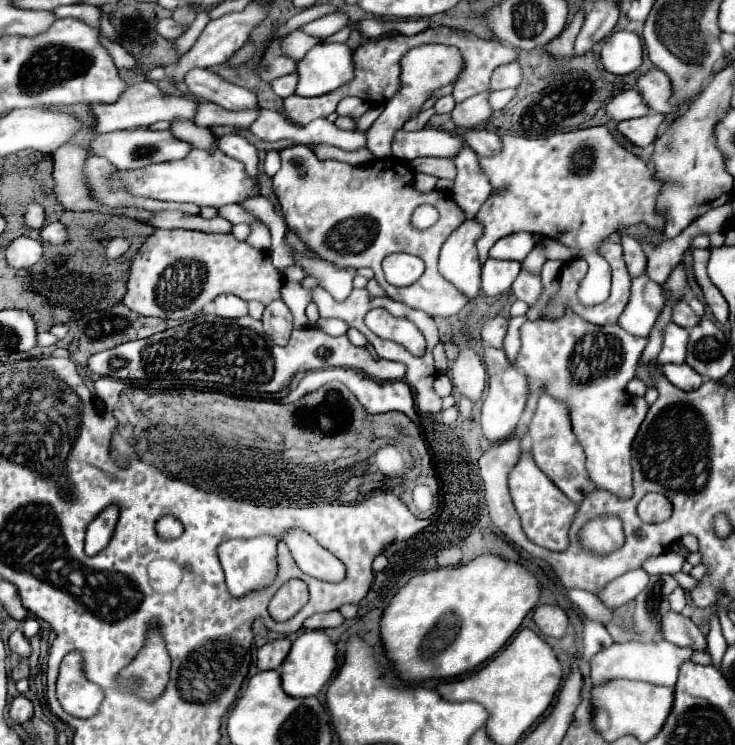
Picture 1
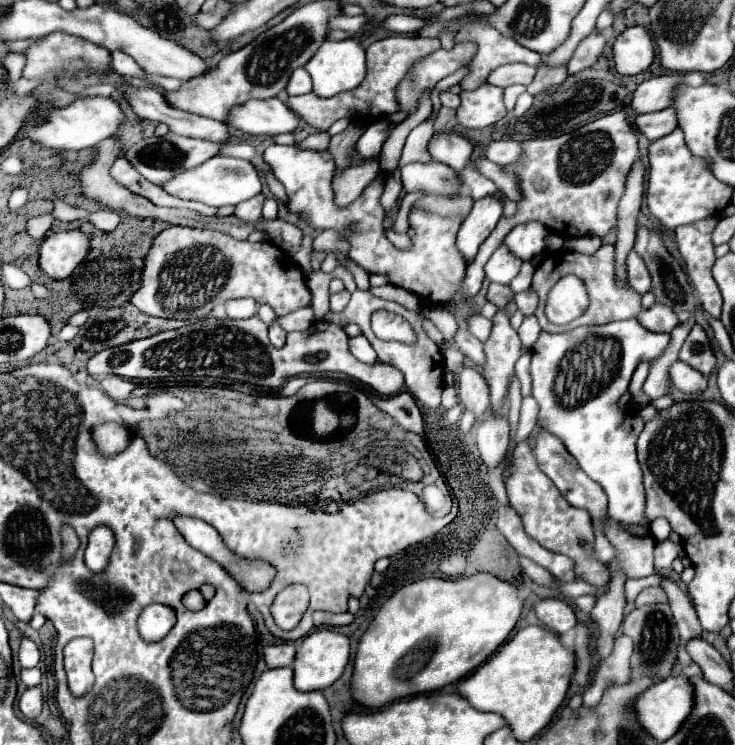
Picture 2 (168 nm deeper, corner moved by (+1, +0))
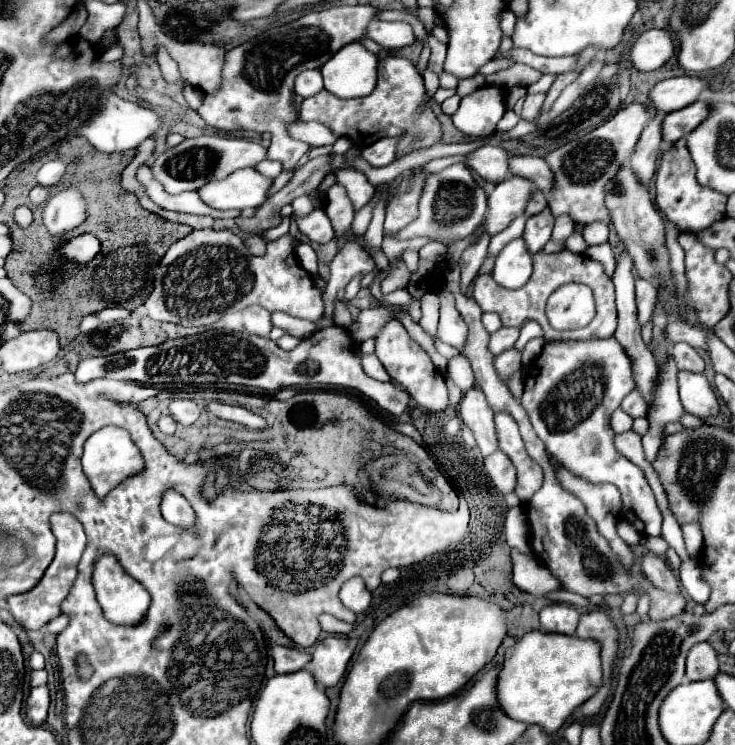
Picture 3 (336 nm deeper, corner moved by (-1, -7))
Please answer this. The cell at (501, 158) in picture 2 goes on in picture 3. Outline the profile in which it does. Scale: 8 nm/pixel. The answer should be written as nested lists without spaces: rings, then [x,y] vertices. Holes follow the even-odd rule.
[[[511,156],[509,158],[511,176],[523,176],[531,180],[537,188],[547,192],[553,186],[553,174],[543,158],[537,156]]]

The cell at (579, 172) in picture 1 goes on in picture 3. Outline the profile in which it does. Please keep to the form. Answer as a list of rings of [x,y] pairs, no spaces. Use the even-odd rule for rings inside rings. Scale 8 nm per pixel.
[[[641,104],[621,108],[609,122],[587,132],[585,136],[563,144],[549,152],[545,162],[553,172],[553,188],[547,192],[547,204],[555,218],[567,214],[575,224],[587,226],[593,222],[611,224],[611,212],[605,206],[605,184],[611,182],[625,160],[635,150],[635,144],[649,120],[649,112]]]

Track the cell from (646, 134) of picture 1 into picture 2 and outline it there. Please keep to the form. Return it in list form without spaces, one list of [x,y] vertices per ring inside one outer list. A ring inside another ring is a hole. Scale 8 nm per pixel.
[[[669,107],[663,111],[639,115],[635,119],[635,125],[647,139],[655,141],[655,139],[661,139],[661,137],[665,137],[677,129],[677,125],[679,125],[677,123],[677,111],[673,107]]]

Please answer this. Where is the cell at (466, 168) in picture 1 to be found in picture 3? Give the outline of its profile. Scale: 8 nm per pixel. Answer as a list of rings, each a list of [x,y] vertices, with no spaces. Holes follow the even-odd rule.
[[[535,188],[533,194],[531,194],[531,200],[529,200],[529,204],[527,204],[527,210],[525,210],[525,214],[527,214],[527,216],[533,216],[533,214],[539,214],[539,212],[543,212],[545,208],[547,208],[545,194],[543,194],[539,188]]]

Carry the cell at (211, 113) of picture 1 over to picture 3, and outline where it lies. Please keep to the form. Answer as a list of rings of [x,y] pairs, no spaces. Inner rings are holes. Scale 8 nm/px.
[[[295,120],[287,126],[287,132],[293,140],[301,140],[307,142],[309,146],[325,146],[325,144],[333,144],[335,136],[331,134],[331,130],[319,122],[303,122],[303,120]]]

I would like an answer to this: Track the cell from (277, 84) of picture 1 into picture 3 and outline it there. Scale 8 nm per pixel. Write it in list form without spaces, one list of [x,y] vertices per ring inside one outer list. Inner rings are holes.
[[[305,70],[295,78],[295,94],[299,94],[301,98],[315,96],[321,90],[323,90],[323,78],[319,70]]]

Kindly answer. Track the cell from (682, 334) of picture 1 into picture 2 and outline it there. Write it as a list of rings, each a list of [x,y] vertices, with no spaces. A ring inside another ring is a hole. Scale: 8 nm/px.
[[[635,317],[625,321],[615,321],[599,327],[577,327],[567,333],[545,333],[541,331],[537,343],[533,345],[533,359],[531,359],[531,377],[533,377],[533,391],[539,405],[537,427],[545,429],[547,433],[559,437],[565,449],[577,459],[579,467],[597,481],[607,497],[609,497],[609,515],[621,523],[645,523],[645,489],[643,489],[643,473],[637,463],[635,441],[645,425],[636,410],[619,411],[617,401],[623,393],[627,393],[629,379],[641,361],[651,361],[665,351],[669,345],[669,333],[653,333],[647,331]]]

